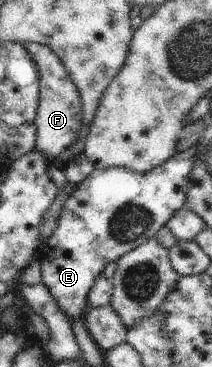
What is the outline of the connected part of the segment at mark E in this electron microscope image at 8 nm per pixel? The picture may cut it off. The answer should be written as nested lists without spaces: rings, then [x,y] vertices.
[[[192,147],[176,153],[164,164],[142,174],[130,168],[94,169],[84,182],[76,185],[74,191],[70,192],[68,200],[62,206],[58,226],[52,236],[41,245],[38,259],[41,264],[42,283],[48,287],[60,310],[70,316],[71,323],[78,320],[84,308],[89,306],[89,290],[92,290],[96,278],[103,275],[104,268],[112,262],[117,263],[124,254],[144,244],[164,227],[178,210],[184,209],[194,160],[196,160],[196,148]]]

